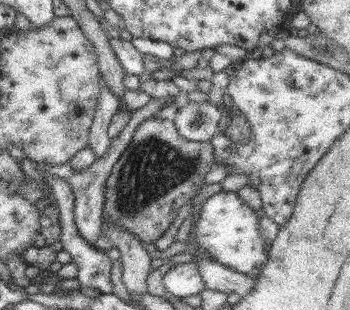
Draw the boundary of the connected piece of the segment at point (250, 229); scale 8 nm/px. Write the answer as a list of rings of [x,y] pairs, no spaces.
[[[220,192],[206,200],[200,209],[192,234],[196,245],[208,252],[214,260],[240,273],[256,277],[267,260],[262,234],[258,230],[258,216],[236,192]]]

